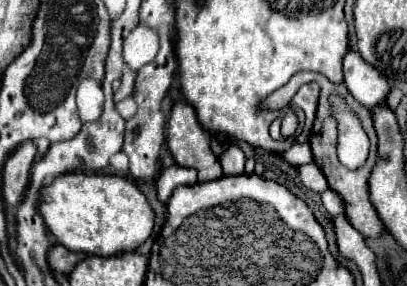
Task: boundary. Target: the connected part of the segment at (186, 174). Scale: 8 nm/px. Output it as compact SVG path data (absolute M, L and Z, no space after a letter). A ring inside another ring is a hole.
M171 165L163 169L161 175L157 177L157 199L161 203L167 203L175 187L193 185L193 183L197 183L197 171L181 167L181 165Z

